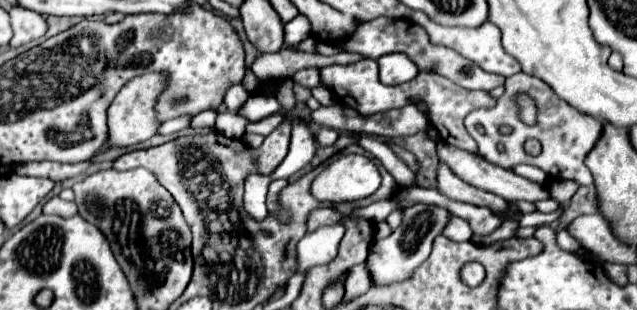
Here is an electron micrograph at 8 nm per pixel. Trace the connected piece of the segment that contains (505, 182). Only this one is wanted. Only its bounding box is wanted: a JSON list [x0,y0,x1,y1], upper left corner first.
[437,142,547,202]

